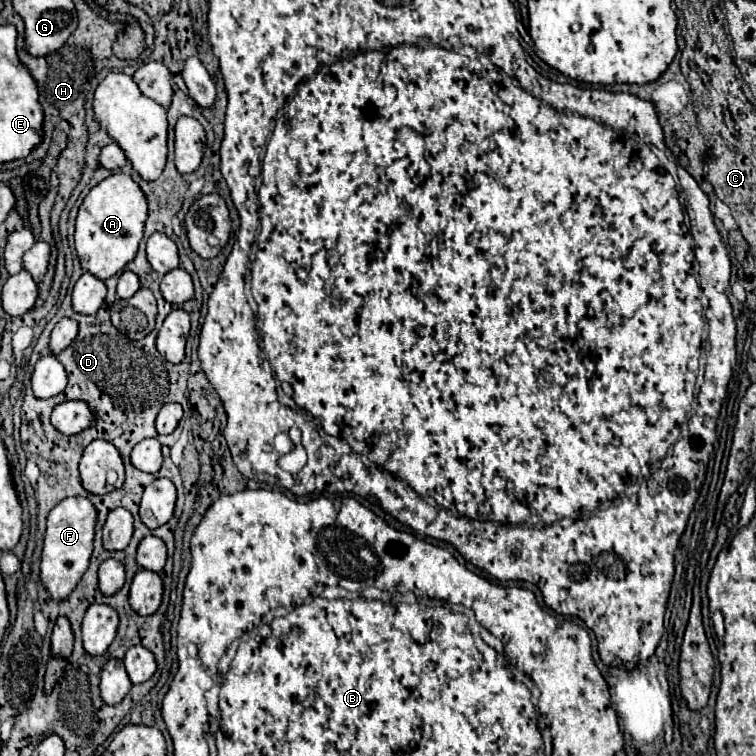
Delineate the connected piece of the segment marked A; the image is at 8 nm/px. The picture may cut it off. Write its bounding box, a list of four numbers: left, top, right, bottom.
[76,174,148,280]

